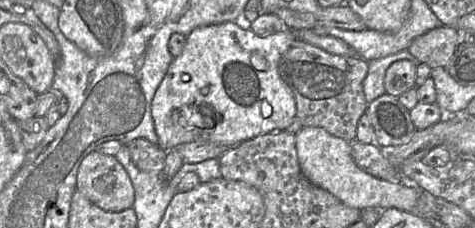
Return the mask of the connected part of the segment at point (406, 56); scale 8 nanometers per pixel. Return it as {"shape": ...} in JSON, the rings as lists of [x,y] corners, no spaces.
{"shape":[[[408,50],[369,61],[367,76],[363,81],[363,91],[368,103],[386,93],[384,86],[386,71],[392,63],[399,60],[410,60],[416,64],[419,63]]]}

